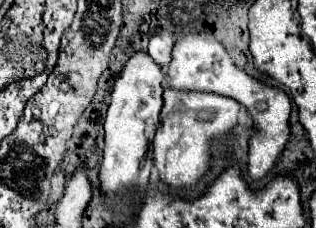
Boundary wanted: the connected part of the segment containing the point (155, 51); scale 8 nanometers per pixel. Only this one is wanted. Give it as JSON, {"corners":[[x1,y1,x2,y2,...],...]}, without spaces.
{"corners":[[159,32,149,40,149,56,155,60,155,64,159,64,161,68,169,66,173,44,175,42,169,32]]}

